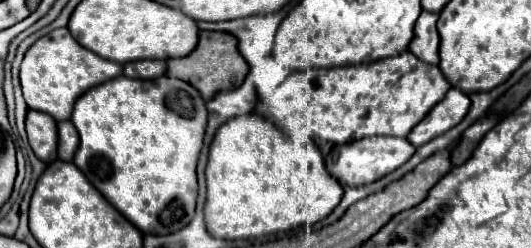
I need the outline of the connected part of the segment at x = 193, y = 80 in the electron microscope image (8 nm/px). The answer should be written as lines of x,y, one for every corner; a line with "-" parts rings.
201,31
197,51
185,59
169,59
167,61
167,77
177,77
183,81
189,81
205,101
213,99
217,91
233,91
237,89
245,75
249,71
249,65
241,57
237,49
237,39
229,33
219,33
219,31

